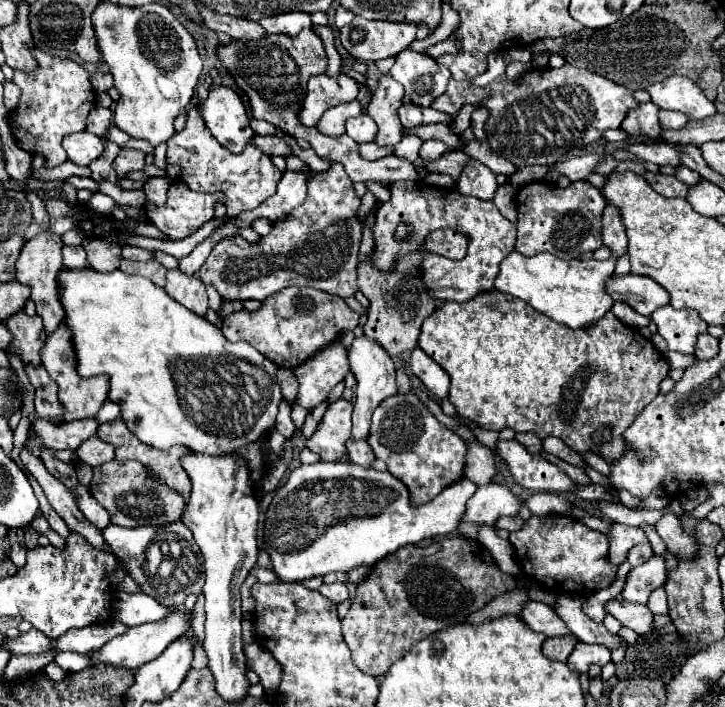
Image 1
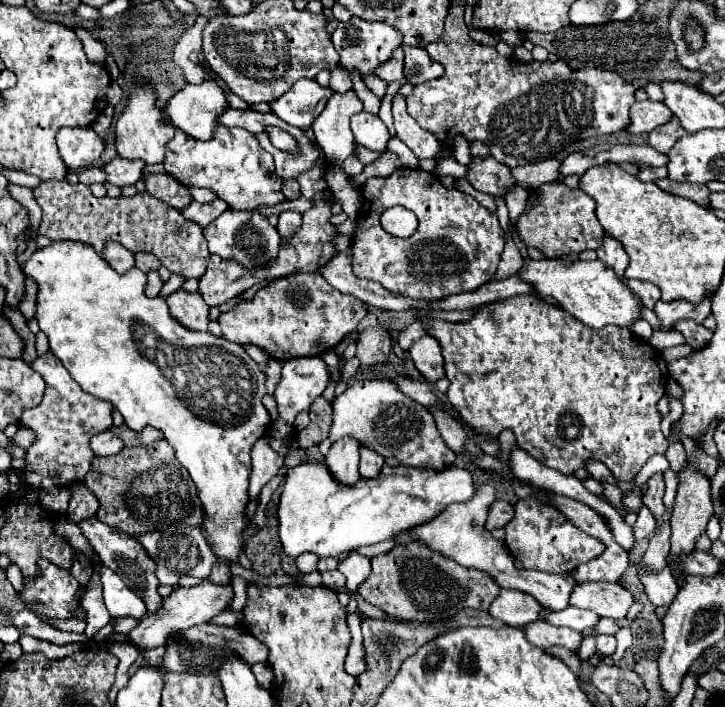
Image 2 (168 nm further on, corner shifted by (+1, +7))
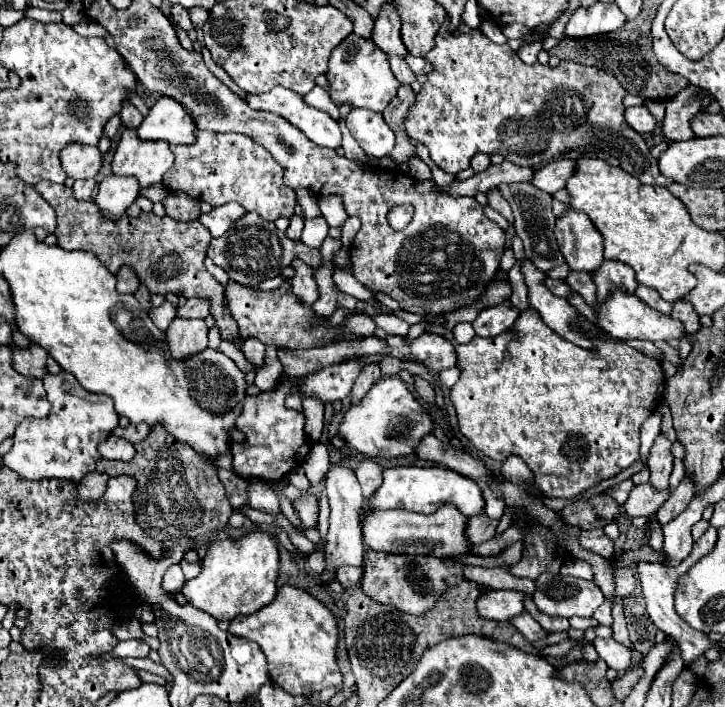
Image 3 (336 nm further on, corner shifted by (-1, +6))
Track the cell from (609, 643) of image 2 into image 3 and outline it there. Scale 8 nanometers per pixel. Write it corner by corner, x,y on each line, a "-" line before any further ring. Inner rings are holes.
595,639
593,641
599,657
613,667
615,671
625,671
631,665
631,651
627,647
623,647
621,643
617,643
615,639

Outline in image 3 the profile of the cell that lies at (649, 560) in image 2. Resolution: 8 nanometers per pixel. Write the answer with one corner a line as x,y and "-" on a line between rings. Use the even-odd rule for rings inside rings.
681,481
681,485
671,493
671,497
665,501
665,505
657,511
657,519
661,525
667,525
673,521
679,513
683,513
693,499
693,489
689,489
689,481

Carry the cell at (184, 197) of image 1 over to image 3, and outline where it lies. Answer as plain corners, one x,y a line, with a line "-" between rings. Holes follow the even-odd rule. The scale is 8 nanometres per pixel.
227,203
221,207
213,207
209,213
199,215
201,225
205,225
209,229
209,233
213,237
221,237
237,217
241,217
245,213
245,209
241,209
241,205
237,203

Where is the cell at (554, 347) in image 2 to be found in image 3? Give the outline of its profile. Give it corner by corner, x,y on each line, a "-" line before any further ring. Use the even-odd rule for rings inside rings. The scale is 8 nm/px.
531,307
525,309
525,311
521,311
521,315
513,323
513,327
507,329
505,333
497,335
497,337
473,337
469,343
457,343
455,337
453,337
453,333
449,329
441,329
441,335
447,337
453,343
455,353
457,353
457,367
461,369
459,381
451,387
451,401
453,401
455,411
457,411
461,433
481,453
485,453
487,457
491,457
495,461
505,461
505,457
509,453
519,455
527,463
527,467
533,471
533,481
537,483
537,487
547,497
563,497
563,499
577,497
581,491
593,487
595,483
619,475
623,469
627,469
633,461
639,459
639,429
641,429
643,421
653,415
653,411
657,409
659,401
665,395
665,373
663,373
663,367
661,367
661,361
647,357
645,353
629,347
627,343
613,343
611,341
611,349
609,351
603,351
603,341
597,341
593,349
577,347
571,341
559,337
553,329
549,329
543,323
539,311
535,311

